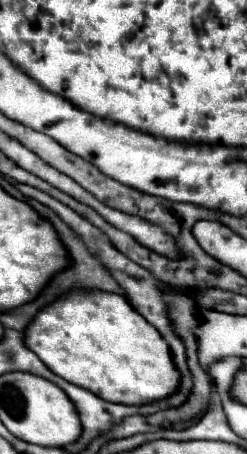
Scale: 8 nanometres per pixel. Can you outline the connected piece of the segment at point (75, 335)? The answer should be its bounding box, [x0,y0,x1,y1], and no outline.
[24,290,180,404]

